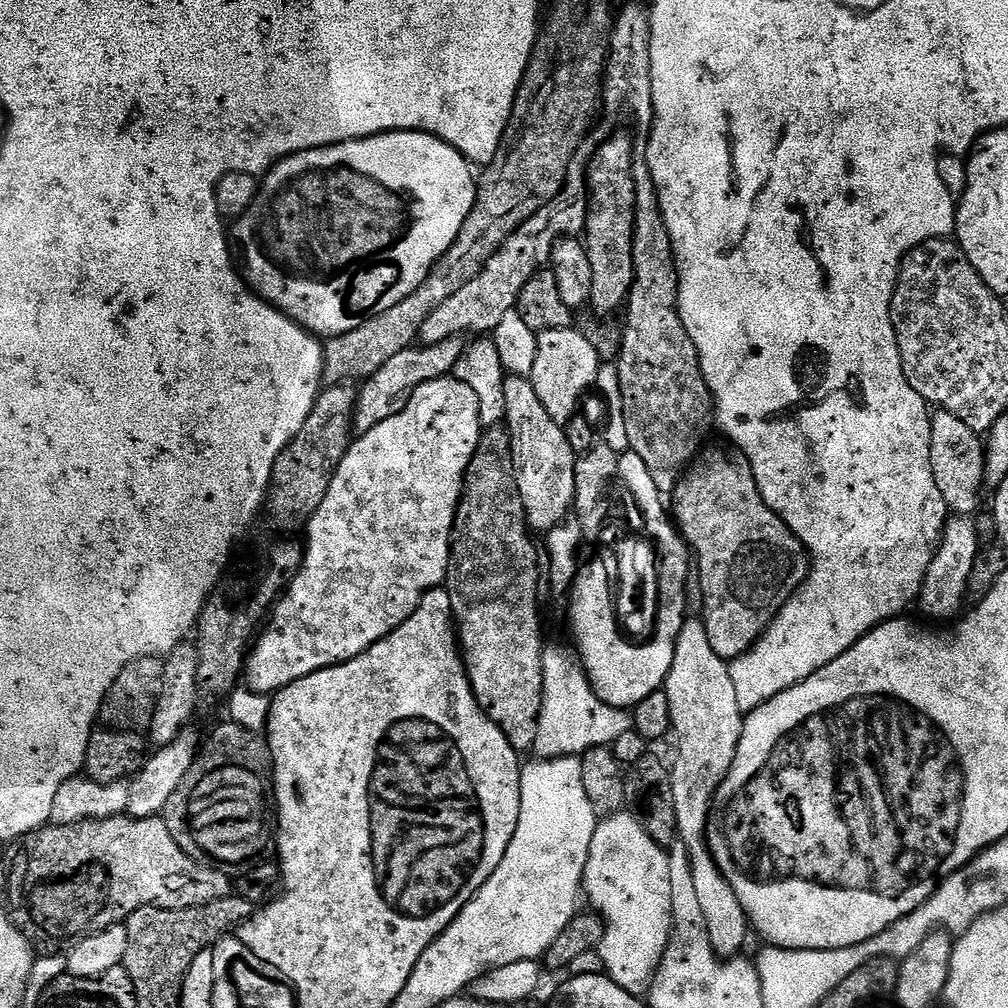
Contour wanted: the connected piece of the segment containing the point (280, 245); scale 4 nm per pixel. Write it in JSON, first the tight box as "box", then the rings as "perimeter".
{"box":[236,132,477,338],"perimeter":[[[381,132],[379,136],[367,136],[364,140],[351,140],[341,144],[331,144],[325,148],[315,148],[299,152],[269,168],[260,185],[260,192],[246,214],[236,221],[236,236],[244,243],[244,260],[248,263],[246,279],[249,288],[262,297],[267,304],[272,304],[301,324],[305,330],[317,338],[341,336],[378,314],[386,314],[390,306],[398,306],[411,292],[427,278],[434,265],[450,250],[458,238],[466,218],[476,201],[477,177],[473,165],[465,160],[462,153],[454,150],[444,140],[431,136],[429,132]]]}

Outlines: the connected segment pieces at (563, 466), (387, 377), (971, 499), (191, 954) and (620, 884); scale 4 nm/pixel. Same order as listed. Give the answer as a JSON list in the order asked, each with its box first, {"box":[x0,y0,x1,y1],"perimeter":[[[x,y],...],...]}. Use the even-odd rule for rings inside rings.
[{"box":[504,375,577,534],"perimeter":[[[509,375],[504,381],[504,420],[512,437],[512,457],[516,467],[516,481],[522,494],[528,527],[533,533],[547,534],[563,525],[576,502],[574,470],[577,455],[570,450],[564,428],[542,406],[527,375]]]},{"box":[354,336,466,434],"perimeter":[[[455,336],[446,342],[413,346],[402,350],[402,354],[394,354],[394,358],[390,358],[390,362],[382,366],[382,370],[378,370],[370,379],[359,385],[354,421],[355,431],[363,434],[374,430],[378,422],[386,422],[386,418],[394,418],[394,414],[406,410],[418,386],[426,382],[434,382],[438,378],[449,375],[455,369],[456,363],[466,351],[464,343],[461,337]]]},{"box":[930,410,986,517],"perimeter":[[[940,410],[932,416],[930,464],[949,513],[957,517],[971,517],[971,512],[980,504],[980,491],[986,488],[985,447],[981,433],[970,430],[966,421],[955,416],[953,412]]]},{"box":[122,894,258,992],"perimeter":[[[239,894],[227,896],[224,900],[210,902],[206,906],[187,908],[186,910],[170,910],[169,908],[139,908],[128,917],[126,927],[128,930],[128,949],[122,965],[135,988],[146,990],[162,990],[162,992],[176,992],[174,988],[184,988],[184,979],[198,954],[202,954],[209,946],[216,946],[228,931],[249,920],[258,911],[257,905],[245,900]]]},{"box":[582,812,672,998],"perimeter":[[[615,812],[597,823],[582,892],[600,911],[602,928],[604,924],[598,951],[607,976],[622,986],[622,990],[644,998],[652,991],[656,972],[672,937],[670,862],[669,853],[630,812]]]}]

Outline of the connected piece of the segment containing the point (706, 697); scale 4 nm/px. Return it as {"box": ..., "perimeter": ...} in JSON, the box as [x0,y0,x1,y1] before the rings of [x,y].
{"box":[662,619,750,958],"perimeter":[[[687,619],[678,635],[677,649],[674,650],[674,662],[670,666],[670,674],[664,679],[662,691],[670,698],[670,718],[674,736],[680,739],[680,761],[671,769],[672,793],[674,794],[674,810],[678,814],[679,839],[683,847],[688,849],[688,859],[692,861],[692,877],[694,891],[698,894],[698,902],[702,906],[702,914],[706,918],[706,928],[710,934],[710,942],[717,956],[736,958],[741,955],[744,943],[750,936],[748,916],[742,910],[742,902],[738,902],[738,894],[730,886],[730,882],[720,873],[720,867],[708,849],[708,826],[712,814],[712,805],[716,792],[726,778],[730,766],[736,757],[738,742],[744,732],[745,713],[738,706],[738,693],[734,691],[734,678],[730,678],[728,664],[718,654],[714,654],[714,646],[710,646],[710,634],[706,632],[703,619]]]}

